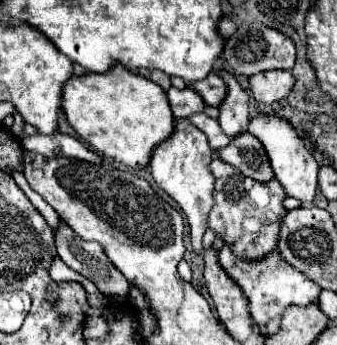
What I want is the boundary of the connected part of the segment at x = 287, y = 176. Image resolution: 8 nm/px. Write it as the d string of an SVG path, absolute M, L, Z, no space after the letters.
M260 112L260 114L250 118L248 132L254 134L262 142L262 146L268 154L270 166L274 170L274 178L278 178L278 182L284 186L286 194L302 200L304 204L312 204L314 194L316 194L320 166L318 166L312 150L306 148L304 138L298 134L298 130L292 126L292 122L286 120L284 116L276 114L276 112L272 112L272 114Z

